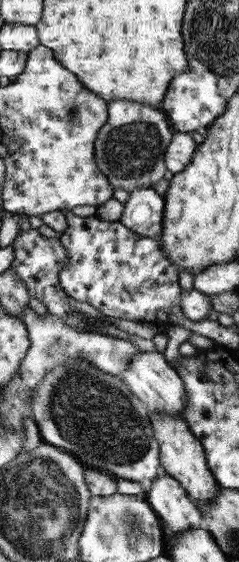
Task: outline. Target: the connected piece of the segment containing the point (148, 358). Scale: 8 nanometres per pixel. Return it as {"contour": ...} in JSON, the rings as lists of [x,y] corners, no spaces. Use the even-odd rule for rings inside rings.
{"contour":[[[139,352],[128,363],[128,369],[119,377],[131,388],[142,402],[146,403],[150,413],[166,413],[184,416],[184,407],[188,405],[188,396],[183,379],[171,363],[166,361],[164,354],[156,352]]]}

